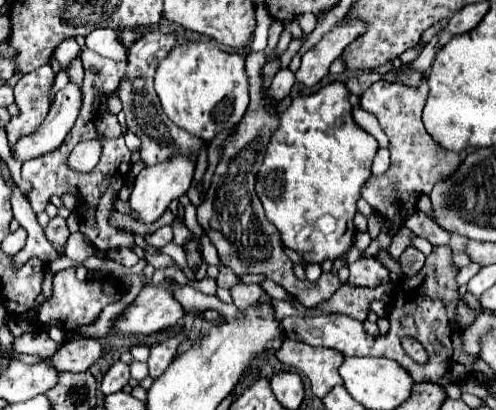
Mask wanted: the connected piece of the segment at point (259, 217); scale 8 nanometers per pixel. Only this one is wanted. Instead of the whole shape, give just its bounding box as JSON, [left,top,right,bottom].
[198,20,340,308]

